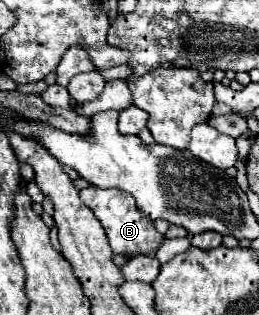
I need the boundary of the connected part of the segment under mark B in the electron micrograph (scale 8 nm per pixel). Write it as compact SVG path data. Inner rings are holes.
M88 186L84 190L80 190L80 200L96 214L96 218L100 220L110 248L114 254L142 254L142 252L150 252L162 246L164 236L154 228L154 222L142 214L134 202L134 198L128 192L122 190L102 190L98 186Z

